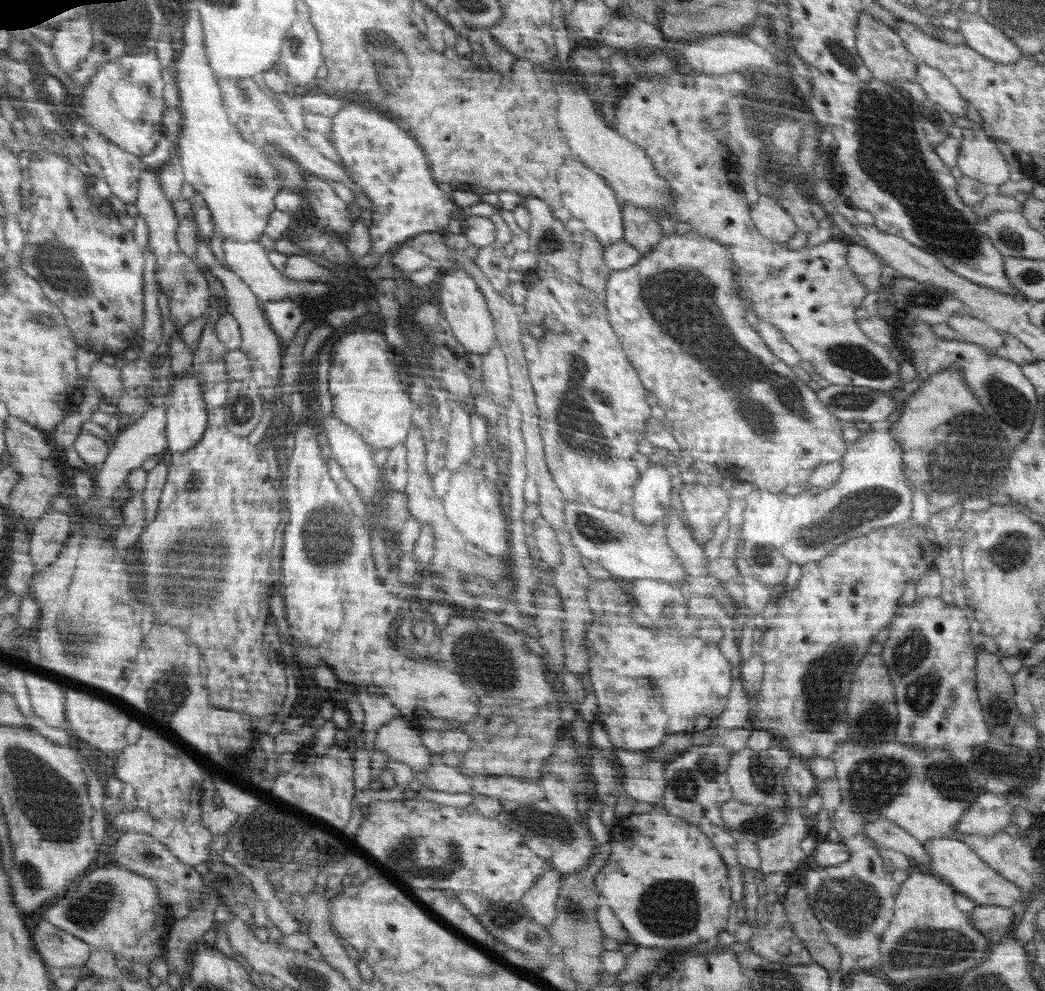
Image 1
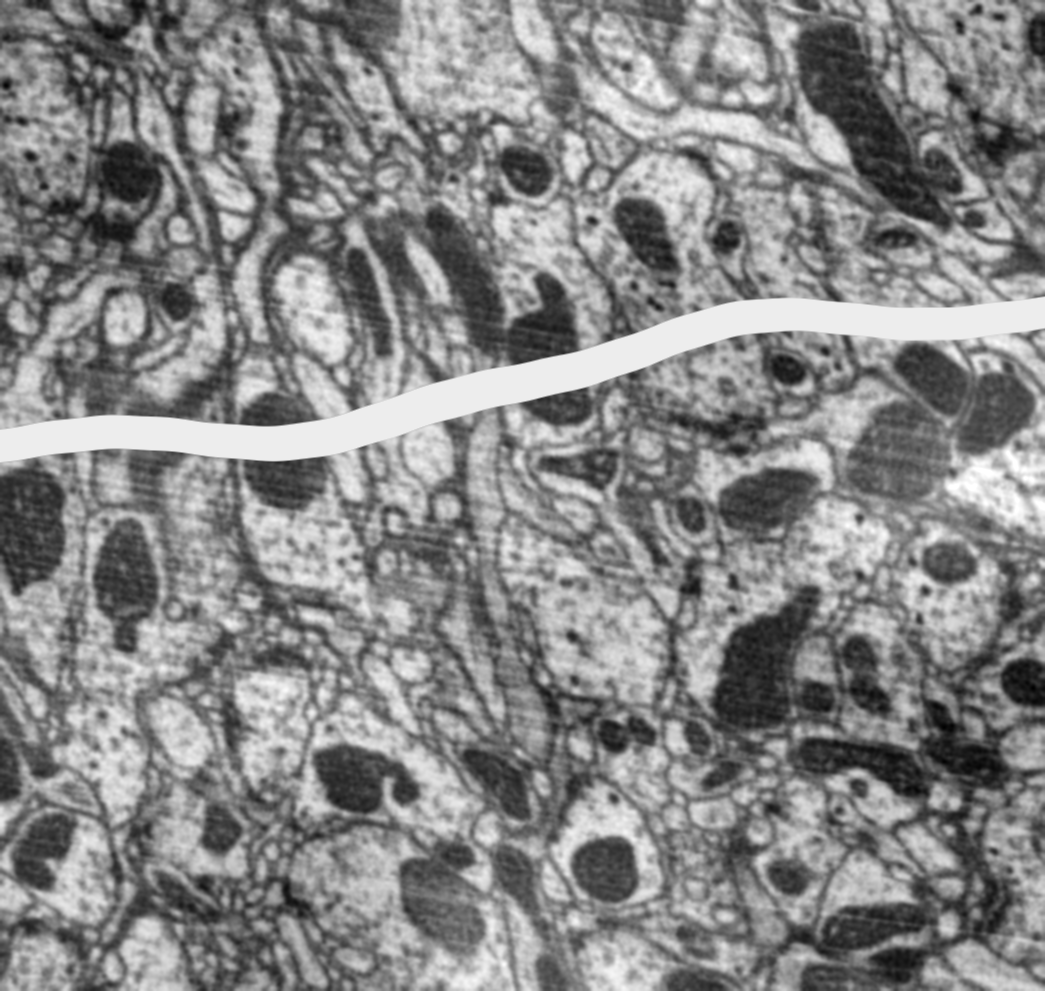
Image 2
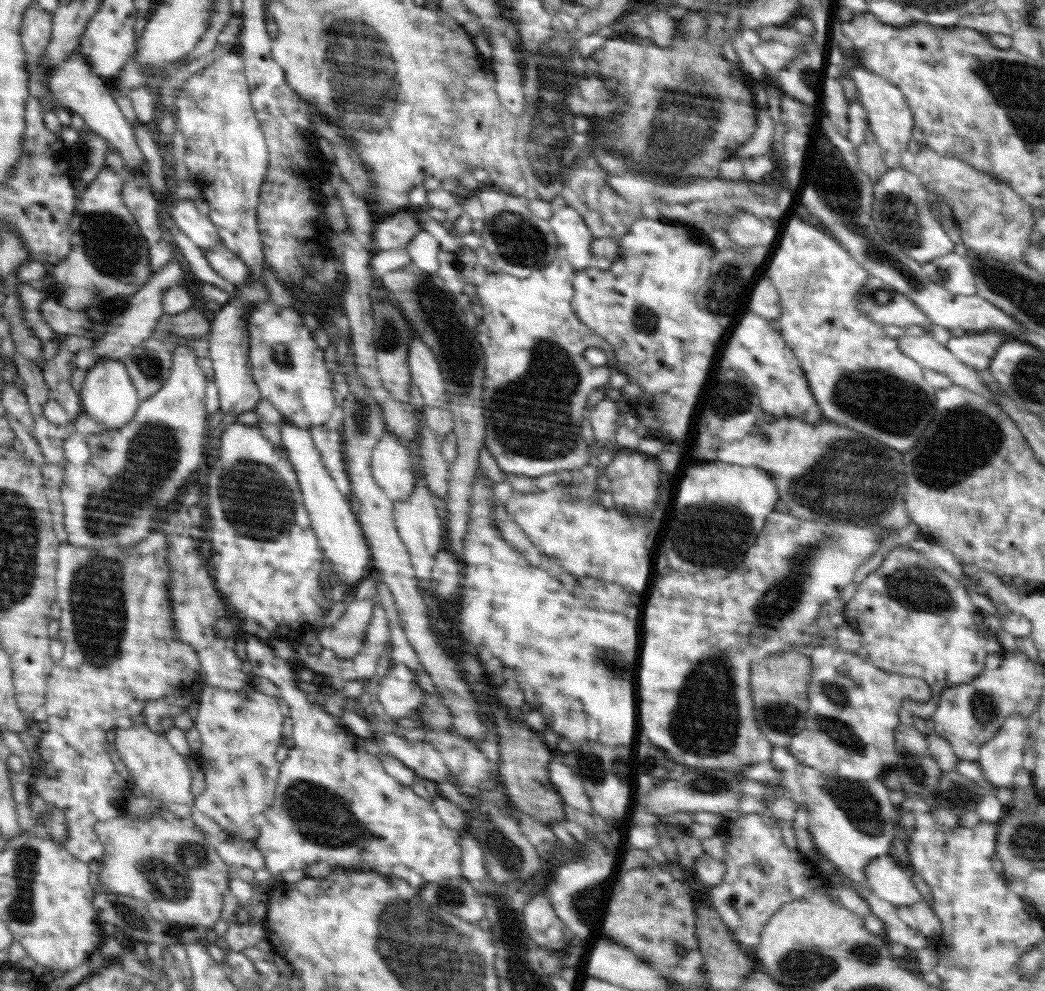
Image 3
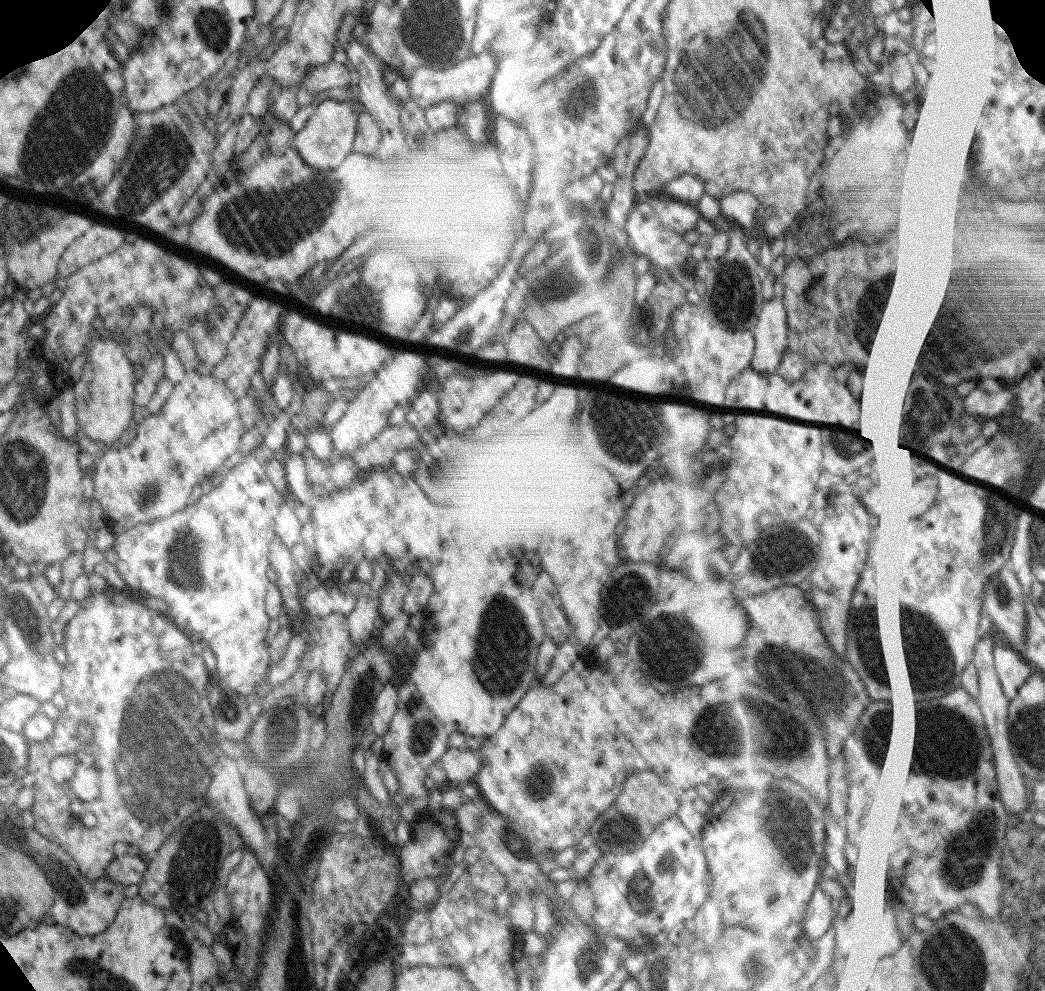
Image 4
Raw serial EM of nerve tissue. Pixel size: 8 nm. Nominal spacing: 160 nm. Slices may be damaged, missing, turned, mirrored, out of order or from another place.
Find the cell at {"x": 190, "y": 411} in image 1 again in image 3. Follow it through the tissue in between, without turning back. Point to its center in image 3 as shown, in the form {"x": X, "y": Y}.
{"x": 108, "y": 396}

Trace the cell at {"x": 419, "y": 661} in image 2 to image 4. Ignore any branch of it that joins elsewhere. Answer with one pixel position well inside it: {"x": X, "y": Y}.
{"x": 482, "y": 634}

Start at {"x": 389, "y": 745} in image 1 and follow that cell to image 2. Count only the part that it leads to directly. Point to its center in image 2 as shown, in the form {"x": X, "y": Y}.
{"x": 379, "y": 676}

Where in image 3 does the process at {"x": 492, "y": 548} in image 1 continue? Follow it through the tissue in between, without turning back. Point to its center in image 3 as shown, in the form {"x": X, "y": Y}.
{"x": 393, "y": 470}

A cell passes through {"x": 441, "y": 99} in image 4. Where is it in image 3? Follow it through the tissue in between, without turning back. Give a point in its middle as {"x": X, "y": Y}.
{"x": 141, "y": 316}

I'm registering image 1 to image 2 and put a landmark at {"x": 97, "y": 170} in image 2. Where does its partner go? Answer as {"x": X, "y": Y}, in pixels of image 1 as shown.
{"x": 156, "y": 292}

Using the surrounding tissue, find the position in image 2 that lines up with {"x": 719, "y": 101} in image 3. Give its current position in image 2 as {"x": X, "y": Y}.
{"x": 728, "y": 32}

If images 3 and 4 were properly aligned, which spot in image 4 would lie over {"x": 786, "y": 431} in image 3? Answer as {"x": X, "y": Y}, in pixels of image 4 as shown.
{"x": 805, "y": 613}

